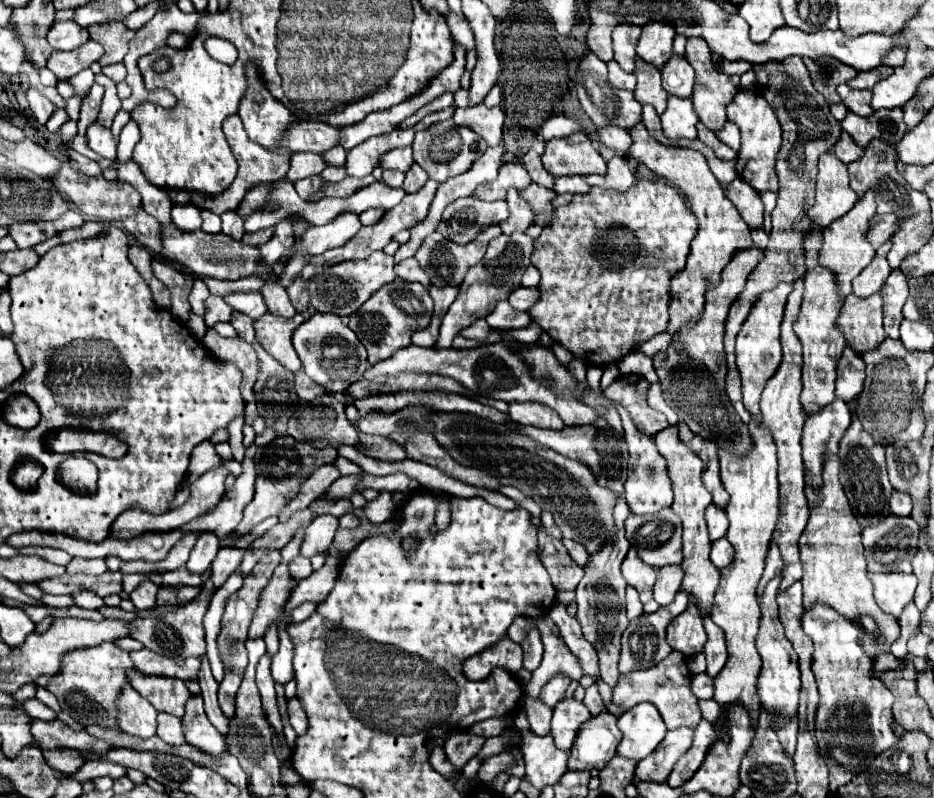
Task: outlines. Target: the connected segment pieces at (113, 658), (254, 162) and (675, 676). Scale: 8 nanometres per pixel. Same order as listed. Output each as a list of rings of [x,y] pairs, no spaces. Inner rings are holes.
[[[107,642],[107,644],[99,644],[95,648],[81,648],[81,650],[69,652],[63,658],[61,672],[53,678],[43,676],[37,680],[37,684],[47,688],[49,692],[53,692],[57,696],[61,708],[65,712],[69,712],[69,716],[75,722],[79,722],[81,726],[97,724],[97,726],[113,730],[113,728],[119,728],[117,700],[121,696],[119,692],[123,692],[123,686],[129,684],[127,670],[131,670],[131,668],[135,668],[135,666],[133,666],[129,652],[121,650],[113,642]]]
[[[233,114],[223,122],[223,132],[231,144],[231,150],[235,152],[235,158],[239,162],[239,172],[237,178],[233,180],[231,188],[227,188],[227,192],[223,192],[223,196],[199,196],[197,192],[191,194],[191,200],[195,206],[199,208],[209,208],[215,214],[227,212],[227,210],[235,210],[235,204],[239,204],[239,200],[243,198],[243,192],[247,188],[251,188],[251,184],[259,184],[263,180],[281,180],[287,174],[287,160],[289,154],[287,152],[265,152],[265,148],[259,148],[259,144],[253,144],[249,140],[249,136],[243,130],[243,124],[239,122],[239,116]]]
[[[671,652],[665,660],[661,660],[659,664],[655,664],[649,670],[621,674],[617,686],[613,688],[613,702],[619,704],[623,710],[629,710],[639,702],[651,702],[659,708],[669,730],[675,730],[681,726],[695,728],[701,720],[697,698],[691,692],[691,672],[689,672],[687,660],[681,652]]]

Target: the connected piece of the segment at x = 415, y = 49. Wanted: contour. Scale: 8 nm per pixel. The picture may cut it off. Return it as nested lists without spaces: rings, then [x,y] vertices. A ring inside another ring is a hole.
[[[415,10],[415,20],[413,20],[413,28],[411,28],[411,44],[409,44],[409,50],[407,50],[407,58],[401,64],[401,68],[395,72],[395,76],[391,76],[391,80],[387,80],[387,84],[379,92],[371,92],[371,96],[363,96],[363,100],[353,100],[353,104],[343,104],[343,108],[339,108],[339,112],[329,112],[329,116],[319,114],[313,120],[329,122],[333,126],[355,124],[355,122],[363,120],[369,112],[385,110],[385,108],[389,108],[393,104],[399,104],[399,102],[407,100],[409,96],[417,94],[433,76],[437,76],[447,64],[451,64],[451,60],[453,60],[453,40],[451,40],[445,18],[435,16],[435,12]]]

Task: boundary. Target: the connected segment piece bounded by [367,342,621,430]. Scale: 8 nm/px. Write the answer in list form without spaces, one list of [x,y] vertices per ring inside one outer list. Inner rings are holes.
[[[485,344],[485,346],[477,346],[473,350],[455,350],[455,348],[447,348],[443,352],[433,352],[433,348],[421,348],[421,346],[409,346],[403,348],[399,352],[395,352],[395,356],[391,356],[389,360],[383,360],[379,364],[375,364],[373,368],[367,370],[367,378],[375,378],[375,376],[397,376],[401,372],[417,372],[417,374],[439,374],[439,376],[449,376],[453,380],[457,380],[459,384],[463,384],[469,392],[473,392],[475,396],[487,396],[487,398],[497,398],[497,400],[505,400],[505,402],[541,402],[547,404],[549,408],[553,408],[561,420],[565,422],[565,426],[583,426],[589,424],[593,420],[597,420],[599,416],[605,416],[607,422],[619,430],[619,414],[617,410],[611,408],[611,412],[595,412],[591,408],[587,408],[585,404],[579,404],[579,400],[571,400],[571,396],[559,396],[555,392],[551,392],[549,388],[543,388],[543,384],[535,384],[527,372],[523,372],[523,364],[519,364],[519,356],[515,356],[515,352],[511,352],[511,348],[507,348],[507,344]]]

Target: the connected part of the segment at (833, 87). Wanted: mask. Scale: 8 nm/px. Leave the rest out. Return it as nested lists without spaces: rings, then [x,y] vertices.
[[[803,60],[807,70],[811,72],[813,86],[825,96],[829,104],[839,104],[841,98],[837,94],[837,86],[855,78],[855,68],[847,64],[839,64],[839,60]]]

